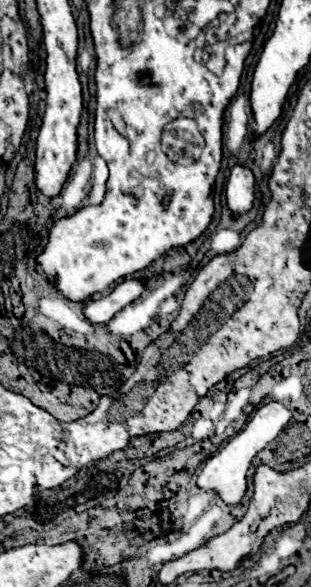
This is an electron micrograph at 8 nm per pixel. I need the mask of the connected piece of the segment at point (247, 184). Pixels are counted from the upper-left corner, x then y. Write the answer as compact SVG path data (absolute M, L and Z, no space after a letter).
M246 165L232 167L232 175L228 177L226 183L228 207L238 215L250 211L254 205L254 187L256 187L256 179L250 167Z

